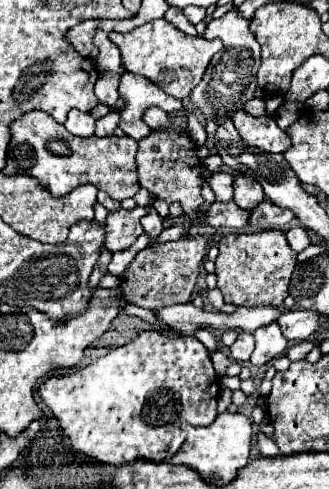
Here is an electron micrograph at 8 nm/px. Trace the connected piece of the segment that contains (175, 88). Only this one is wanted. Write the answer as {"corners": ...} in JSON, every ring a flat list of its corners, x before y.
{"corners":[[165,19,149,21,141,27,135,27,129,33,111,33,109,39,119,47,123,67,129,73,143,75,149,81,153,81,159,89,163,89,167,95,185,99,193,91,193,87,201,81,211,57,223,49,221,39,205,39,205,37,191,37,177,27,173,27]]}

